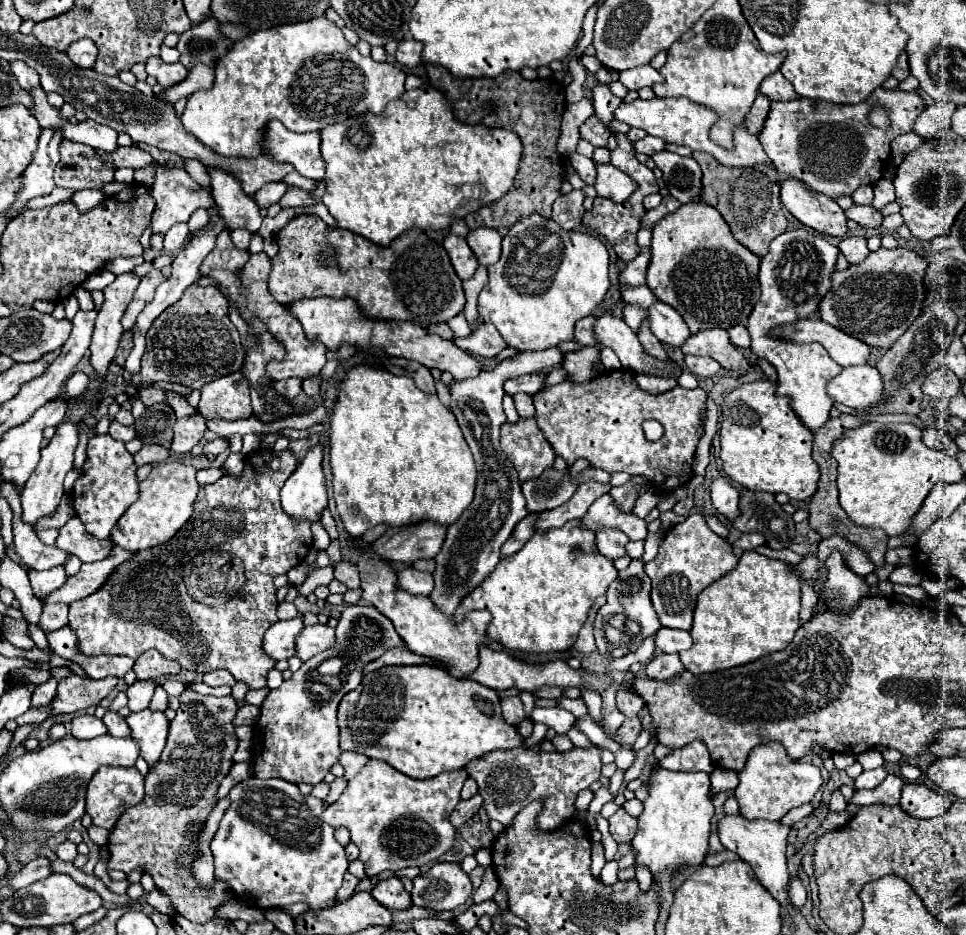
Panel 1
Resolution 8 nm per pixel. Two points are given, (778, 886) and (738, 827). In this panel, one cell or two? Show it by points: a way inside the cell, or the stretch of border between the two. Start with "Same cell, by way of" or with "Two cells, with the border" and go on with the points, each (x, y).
Same cell, by way of (757, 857)

